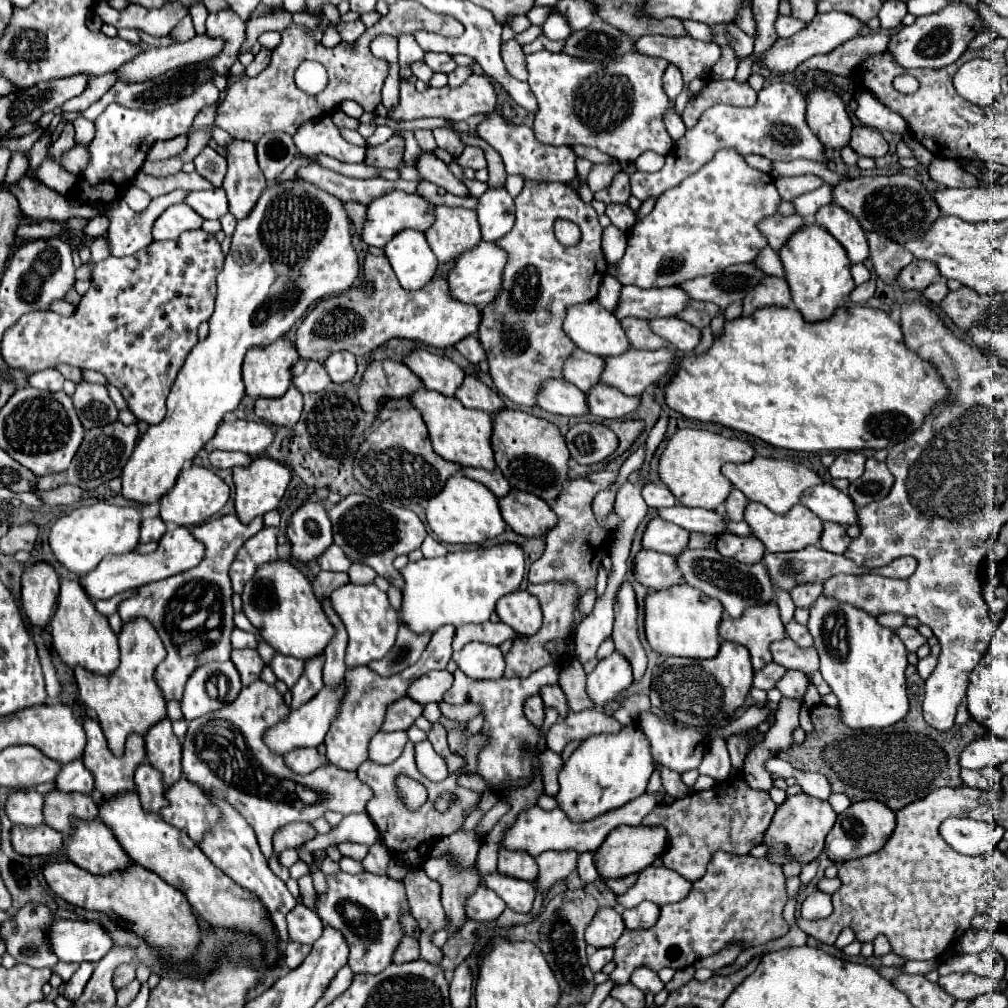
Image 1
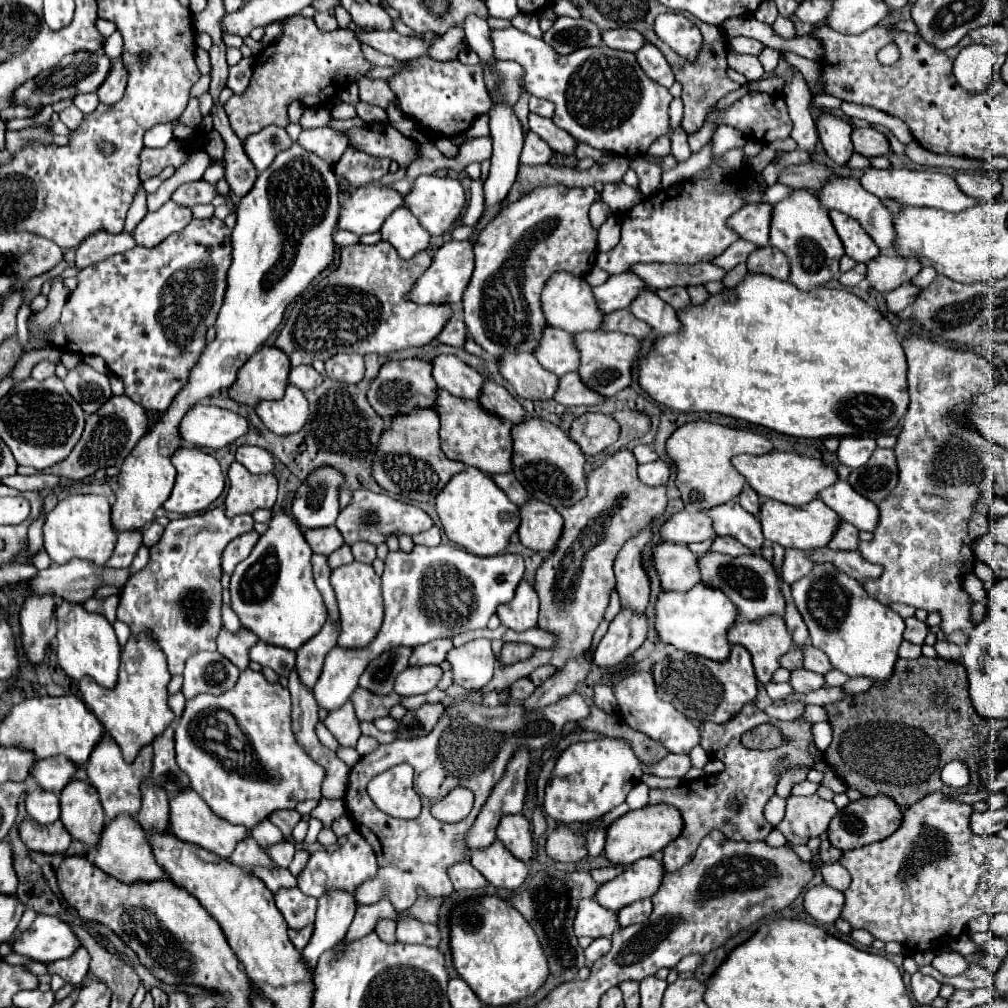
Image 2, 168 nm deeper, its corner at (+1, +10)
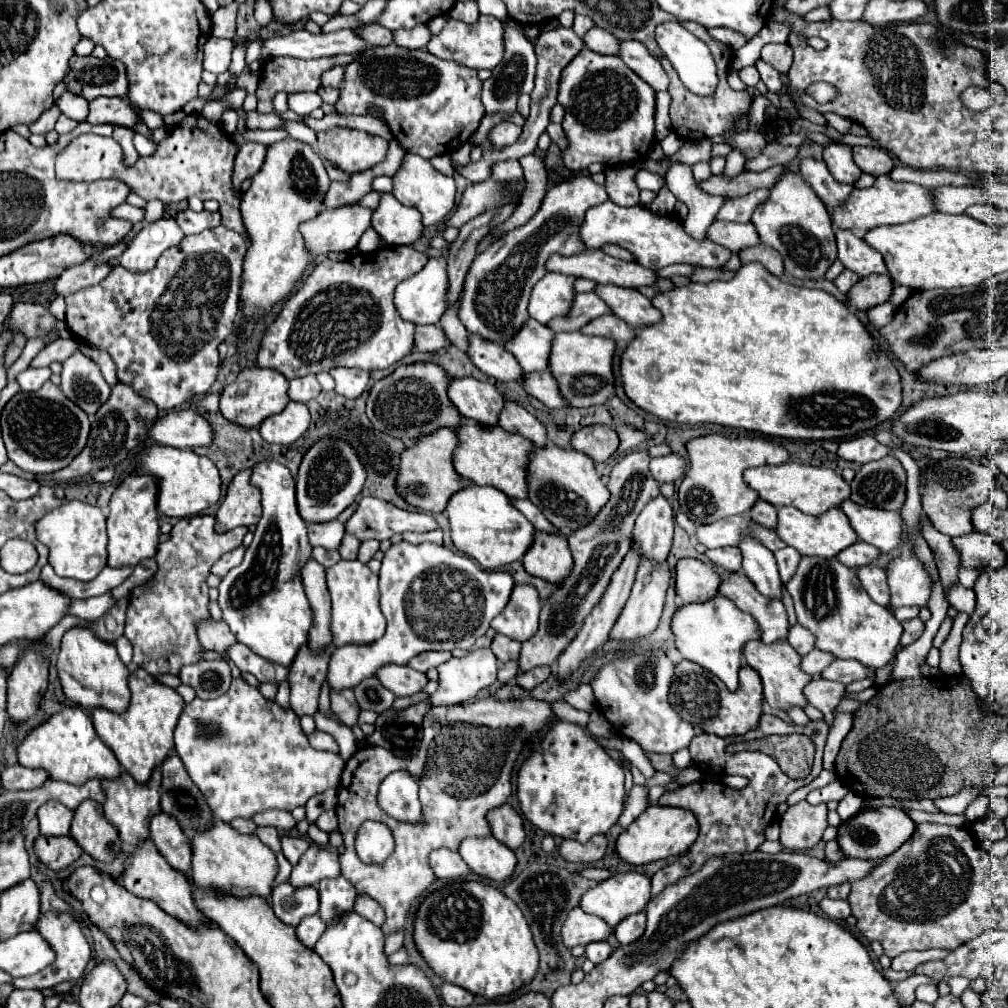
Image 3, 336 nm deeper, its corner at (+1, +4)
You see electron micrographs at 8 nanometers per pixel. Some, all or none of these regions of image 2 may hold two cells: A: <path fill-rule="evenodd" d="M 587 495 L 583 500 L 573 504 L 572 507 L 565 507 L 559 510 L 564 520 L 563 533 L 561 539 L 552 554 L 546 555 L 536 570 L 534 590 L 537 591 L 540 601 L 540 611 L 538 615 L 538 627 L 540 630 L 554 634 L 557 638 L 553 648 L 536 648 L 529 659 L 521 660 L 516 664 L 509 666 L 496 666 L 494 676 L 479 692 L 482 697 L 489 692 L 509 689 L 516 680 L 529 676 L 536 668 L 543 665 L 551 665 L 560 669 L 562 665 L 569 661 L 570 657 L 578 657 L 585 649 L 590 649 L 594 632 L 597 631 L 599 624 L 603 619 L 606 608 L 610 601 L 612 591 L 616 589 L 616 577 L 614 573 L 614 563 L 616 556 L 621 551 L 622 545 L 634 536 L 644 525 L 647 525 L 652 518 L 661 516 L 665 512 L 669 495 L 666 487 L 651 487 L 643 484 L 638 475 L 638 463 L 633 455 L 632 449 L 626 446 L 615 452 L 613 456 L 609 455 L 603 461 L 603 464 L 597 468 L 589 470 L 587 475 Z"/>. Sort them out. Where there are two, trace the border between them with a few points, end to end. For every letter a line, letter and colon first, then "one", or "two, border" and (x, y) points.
A: one

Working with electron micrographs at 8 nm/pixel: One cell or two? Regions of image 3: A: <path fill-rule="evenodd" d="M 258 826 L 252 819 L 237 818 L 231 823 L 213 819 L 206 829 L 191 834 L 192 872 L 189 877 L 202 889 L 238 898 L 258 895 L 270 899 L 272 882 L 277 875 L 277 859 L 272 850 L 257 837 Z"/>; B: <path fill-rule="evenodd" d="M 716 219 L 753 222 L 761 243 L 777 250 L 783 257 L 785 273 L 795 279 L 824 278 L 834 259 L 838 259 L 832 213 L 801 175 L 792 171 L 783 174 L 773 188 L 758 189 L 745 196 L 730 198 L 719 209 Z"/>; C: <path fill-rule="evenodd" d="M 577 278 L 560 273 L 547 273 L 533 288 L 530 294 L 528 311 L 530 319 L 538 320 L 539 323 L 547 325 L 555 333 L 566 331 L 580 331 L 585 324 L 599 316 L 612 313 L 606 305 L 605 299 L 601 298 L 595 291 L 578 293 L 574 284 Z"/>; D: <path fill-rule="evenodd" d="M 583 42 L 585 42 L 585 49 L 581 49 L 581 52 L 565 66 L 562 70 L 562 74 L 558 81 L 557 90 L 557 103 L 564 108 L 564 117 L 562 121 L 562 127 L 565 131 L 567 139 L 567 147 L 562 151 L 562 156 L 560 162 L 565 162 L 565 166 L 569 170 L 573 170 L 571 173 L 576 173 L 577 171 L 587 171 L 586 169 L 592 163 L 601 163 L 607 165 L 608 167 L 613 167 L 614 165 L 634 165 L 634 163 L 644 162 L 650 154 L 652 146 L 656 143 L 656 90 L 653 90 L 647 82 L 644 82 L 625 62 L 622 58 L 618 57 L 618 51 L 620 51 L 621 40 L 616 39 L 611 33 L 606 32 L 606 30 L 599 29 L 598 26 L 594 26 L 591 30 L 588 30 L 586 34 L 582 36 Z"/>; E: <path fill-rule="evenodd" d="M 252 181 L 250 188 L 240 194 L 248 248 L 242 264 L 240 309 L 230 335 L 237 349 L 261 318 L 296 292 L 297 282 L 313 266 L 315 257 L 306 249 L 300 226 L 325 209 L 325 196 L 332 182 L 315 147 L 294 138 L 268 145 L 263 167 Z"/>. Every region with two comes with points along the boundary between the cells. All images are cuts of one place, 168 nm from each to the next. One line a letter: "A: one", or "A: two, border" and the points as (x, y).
A: two, border (229, 823), (239, 832), (255, 835)
B: two, border (770, 189), (769, 197), (752, 212), (750, 220)
C: two, border (578, 293), (572, 299), (572, 305), (566, 316), (555, 317), (546, 324)
D: two, border (586, 46), (588, 49), (599, 53), (617, 56)
E: one

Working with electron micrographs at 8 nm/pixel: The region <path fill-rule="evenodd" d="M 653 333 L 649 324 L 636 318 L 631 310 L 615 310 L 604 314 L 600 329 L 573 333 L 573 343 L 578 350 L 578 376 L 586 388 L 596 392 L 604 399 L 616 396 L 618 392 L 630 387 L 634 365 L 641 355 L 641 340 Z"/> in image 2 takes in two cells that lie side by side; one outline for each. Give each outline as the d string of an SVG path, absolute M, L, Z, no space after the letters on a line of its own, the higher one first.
M628 309L615 310L609 314L604 314L600 329L623 332L623 334L634 336L640 341L650 333L653 333L649 324L636 318L631 310Z
M597 329L573 333L573 343L579 355L576 372L586 388L590 388L590 391L596 392L604 399L609 399L630 387L631 372L641 355L642 344L638 338L623 332Z

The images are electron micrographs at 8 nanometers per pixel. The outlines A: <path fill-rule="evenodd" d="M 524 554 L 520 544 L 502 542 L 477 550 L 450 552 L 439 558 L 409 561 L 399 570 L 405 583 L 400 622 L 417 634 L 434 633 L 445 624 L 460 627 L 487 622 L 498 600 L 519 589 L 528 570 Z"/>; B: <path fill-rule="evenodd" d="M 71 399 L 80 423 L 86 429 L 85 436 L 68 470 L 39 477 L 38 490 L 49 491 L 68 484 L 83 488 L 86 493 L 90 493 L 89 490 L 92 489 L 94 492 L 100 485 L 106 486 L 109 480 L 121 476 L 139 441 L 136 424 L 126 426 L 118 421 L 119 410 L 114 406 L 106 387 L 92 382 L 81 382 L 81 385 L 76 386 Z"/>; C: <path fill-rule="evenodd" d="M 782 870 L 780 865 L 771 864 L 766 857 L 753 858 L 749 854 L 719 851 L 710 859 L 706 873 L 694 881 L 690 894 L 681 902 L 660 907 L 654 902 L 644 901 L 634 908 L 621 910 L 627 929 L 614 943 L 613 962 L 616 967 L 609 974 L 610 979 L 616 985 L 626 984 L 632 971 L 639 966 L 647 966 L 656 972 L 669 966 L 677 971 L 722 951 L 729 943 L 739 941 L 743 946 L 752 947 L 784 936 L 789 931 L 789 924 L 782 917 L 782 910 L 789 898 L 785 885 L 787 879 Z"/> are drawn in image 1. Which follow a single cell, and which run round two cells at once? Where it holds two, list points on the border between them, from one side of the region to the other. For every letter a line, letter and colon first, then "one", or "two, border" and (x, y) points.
A: one
B: two, border (117, 421), (101, 426), (86, 431)
C: two, border (661, 907), (657, 919), (650, 927), (627, 929)

